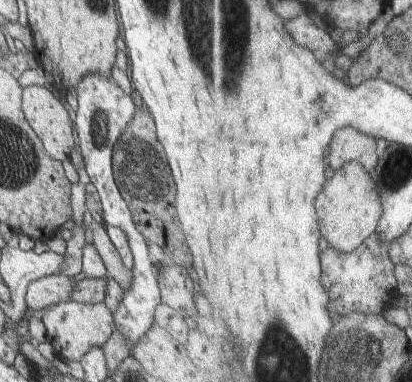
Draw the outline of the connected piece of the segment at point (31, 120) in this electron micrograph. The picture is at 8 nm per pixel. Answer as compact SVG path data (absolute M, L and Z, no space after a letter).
M27 86L22 90L24 118L41 140L44 152L57 161L65 161L75 148L73 122L63 104L45 86Z

